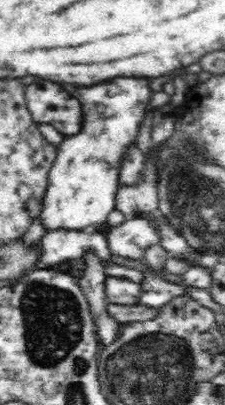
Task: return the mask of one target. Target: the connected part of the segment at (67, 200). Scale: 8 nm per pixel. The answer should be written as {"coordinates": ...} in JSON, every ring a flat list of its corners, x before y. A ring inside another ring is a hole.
{"coordinates":[[118,77,118,79,110,79,106,83,96,85,75,85,74,83,68,85,66,83,64,89,68,89,81,103,84,123,76,135,67,136,57,147,56,157,48,171,46,191,42,197,42,207,38,211,38,217,42,219,42,225,48,232,57,229,89,231,107,221,106,217,115,209,114,197,121,185,119,181,120,159,128,143,136,140,139,127,144,122,148,111,152,111,153,108,149,106,149,102,154,92,150,90,147,78,133,77]]}

